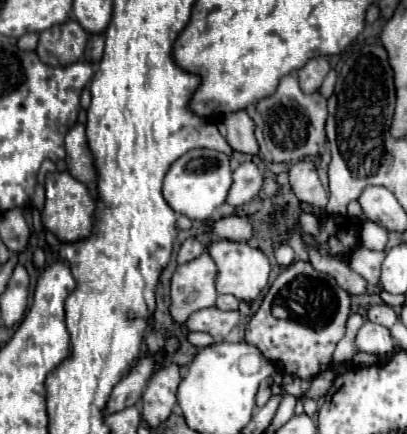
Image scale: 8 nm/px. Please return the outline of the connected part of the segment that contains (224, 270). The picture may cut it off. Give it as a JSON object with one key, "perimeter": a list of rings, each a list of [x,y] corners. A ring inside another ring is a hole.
{"perimeter":[[[221,239],[221,241],[213,241],[209,245],[209,253],[219,269],[217,293],[229,293],[229,295],[237,297],[239,301],[253,303],[261,295],[261,291],[267,287],[271,267],[269,267],[269,259],[263,255],[261,249],[253,249],[245,241]]]}

